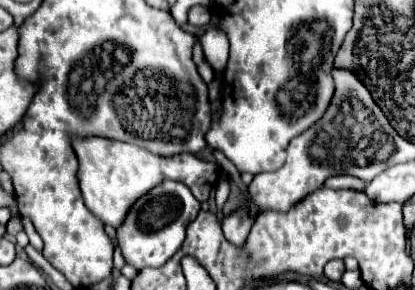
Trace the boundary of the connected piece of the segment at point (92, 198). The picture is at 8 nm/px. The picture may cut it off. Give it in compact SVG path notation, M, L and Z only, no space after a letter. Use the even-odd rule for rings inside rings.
M98 136L78 140L74 138L72 148L80 162L78 184L88 210L104 224L110 224L114 228L120 226L120 220L124 220L124 212L128 212L132 200L138 200L144 192L152 190L152 186L156 186L164 178L186 182L198 202L206 202L214 182L218 182L218 166L212 162L204 162L188 152L174 156L158 156L136 144Z

